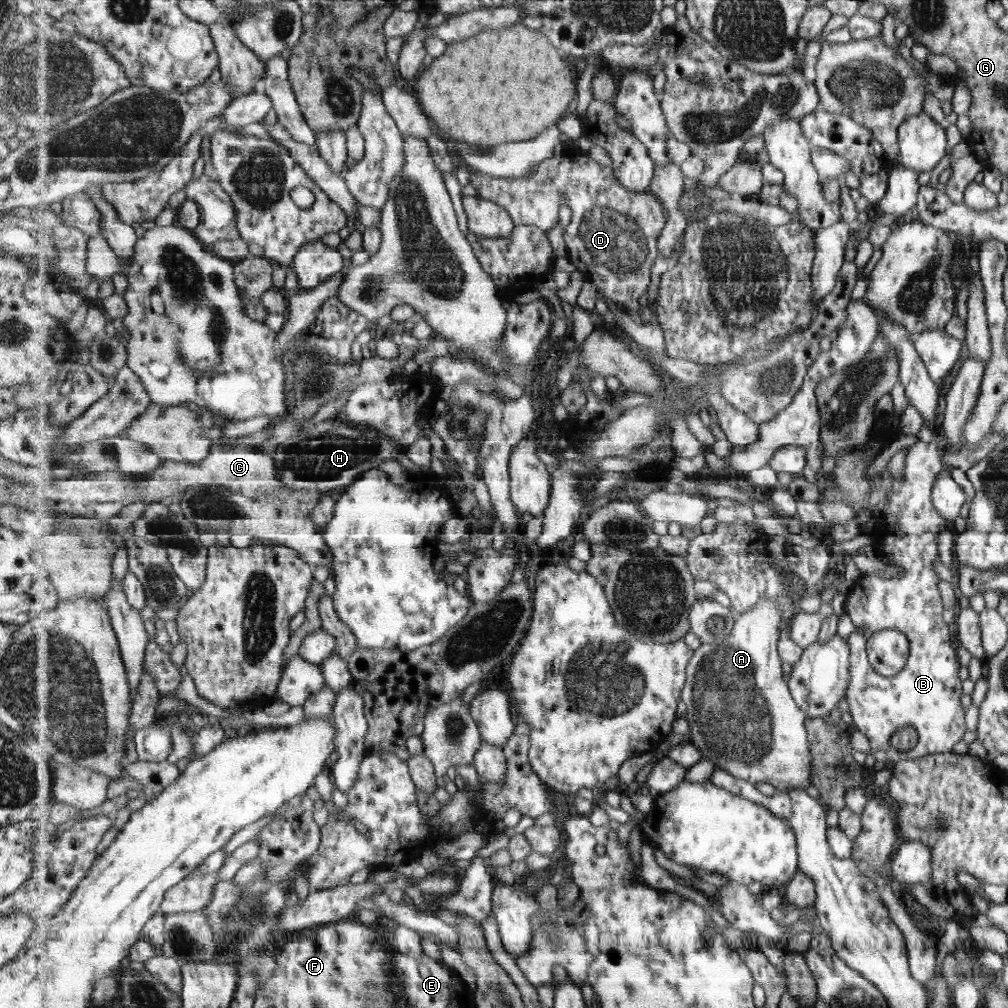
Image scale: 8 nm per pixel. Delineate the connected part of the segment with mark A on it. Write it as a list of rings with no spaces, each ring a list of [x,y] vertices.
[[[765,599],[751,611],[735,618],[732,631],[713,643],[705,643],[695,651],[687,668],[688,680],[682,692],[686,705],[686,719],[692,742],[704,758],[717,764],[717,768],[754,784],[768,782],[778,792],[807,790],[813,785],[814,754],[809,743],[806,721],[808,715],[800,708],[785,682],[783,660],[778,651],[783,609],[775,599]]]

